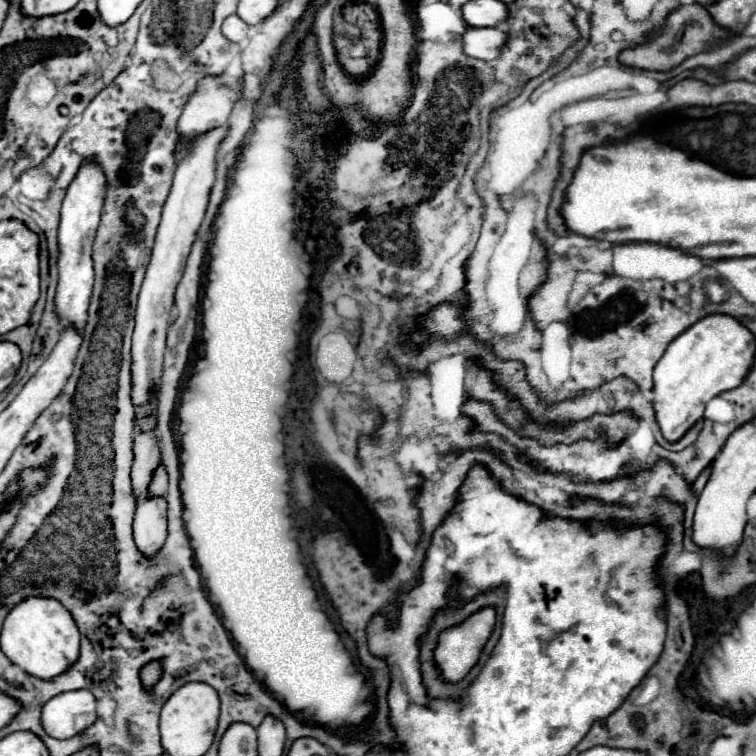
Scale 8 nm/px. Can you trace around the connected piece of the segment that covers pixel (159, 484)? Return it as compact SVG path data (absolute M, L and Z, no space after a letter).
M159 462L159 466L151 474L151 482L149 482L149 488L147 488L147 496L149 498L165 496L167 494L167 486L169 486L169 476L167 476L167 470L165 470L163 462Z

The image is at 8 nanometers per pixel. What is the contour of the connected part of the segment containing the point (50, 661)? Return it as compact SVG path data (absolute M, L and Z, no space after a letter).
M49 598L25 600L5 618L1 632L1 650L5 656L39 680L55 680L79 658L79 630L67 608Z

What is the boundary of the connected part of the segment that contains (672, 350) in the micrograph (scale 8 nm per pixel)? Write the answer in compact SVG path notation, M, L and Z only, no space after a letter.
M713 314L683 332L669 344L653 370L653 410L661 434L667 442L677 442L703 418L711 398L741 384L741 376L753 364L755 336L731 316Z

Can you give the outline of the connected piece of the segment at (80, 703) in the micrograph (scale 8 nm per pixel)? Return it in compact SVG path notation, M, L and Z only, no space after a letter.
M89 690L63 692L43 706L43 728L51 738L67 740L87 730L95 720L95 696Z

